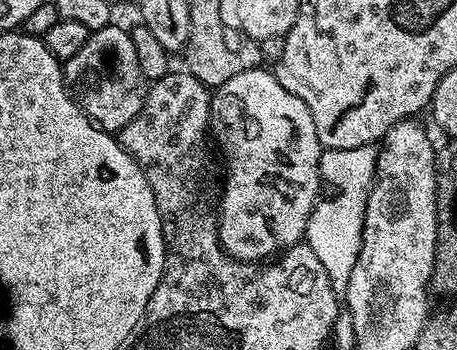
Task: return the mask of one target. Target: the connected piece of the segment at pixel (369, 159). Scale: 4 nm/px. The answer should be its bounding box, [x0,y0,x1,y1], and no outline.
[305,144,378,294]

